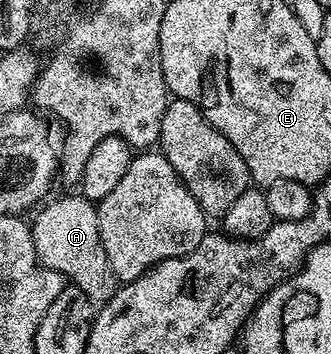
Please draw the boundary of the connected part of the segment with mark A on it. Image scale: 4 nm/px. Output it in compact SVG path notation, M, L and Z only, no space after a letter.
M80 193L65 195L62 199L52 199L50 198L36 212L38 215L31 219L35 253L43 265L64 275L66 280L71 281L72 286L83 289L83 293L87 293L94 305L107 302L116 293L119 284L111 269L111 261L107 261L103 241L99 237L97 204Z

